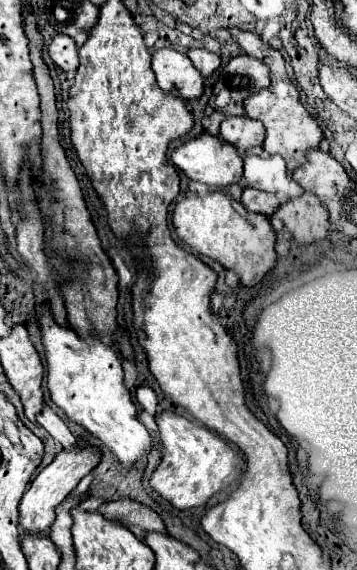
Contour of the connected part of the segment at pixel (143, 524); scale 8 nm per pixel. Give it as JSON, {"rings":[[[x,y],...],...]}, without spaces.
{"rings":[[[118,499],[112,503],[104,503],[100,507],[100,513],[106,519],[116,519],[124,527],[128,527],[140,541],[146,539],[146,533],[166,533],[166,527],[158,513],[154,513],[150,507],[132,501],[132,499]]]}

